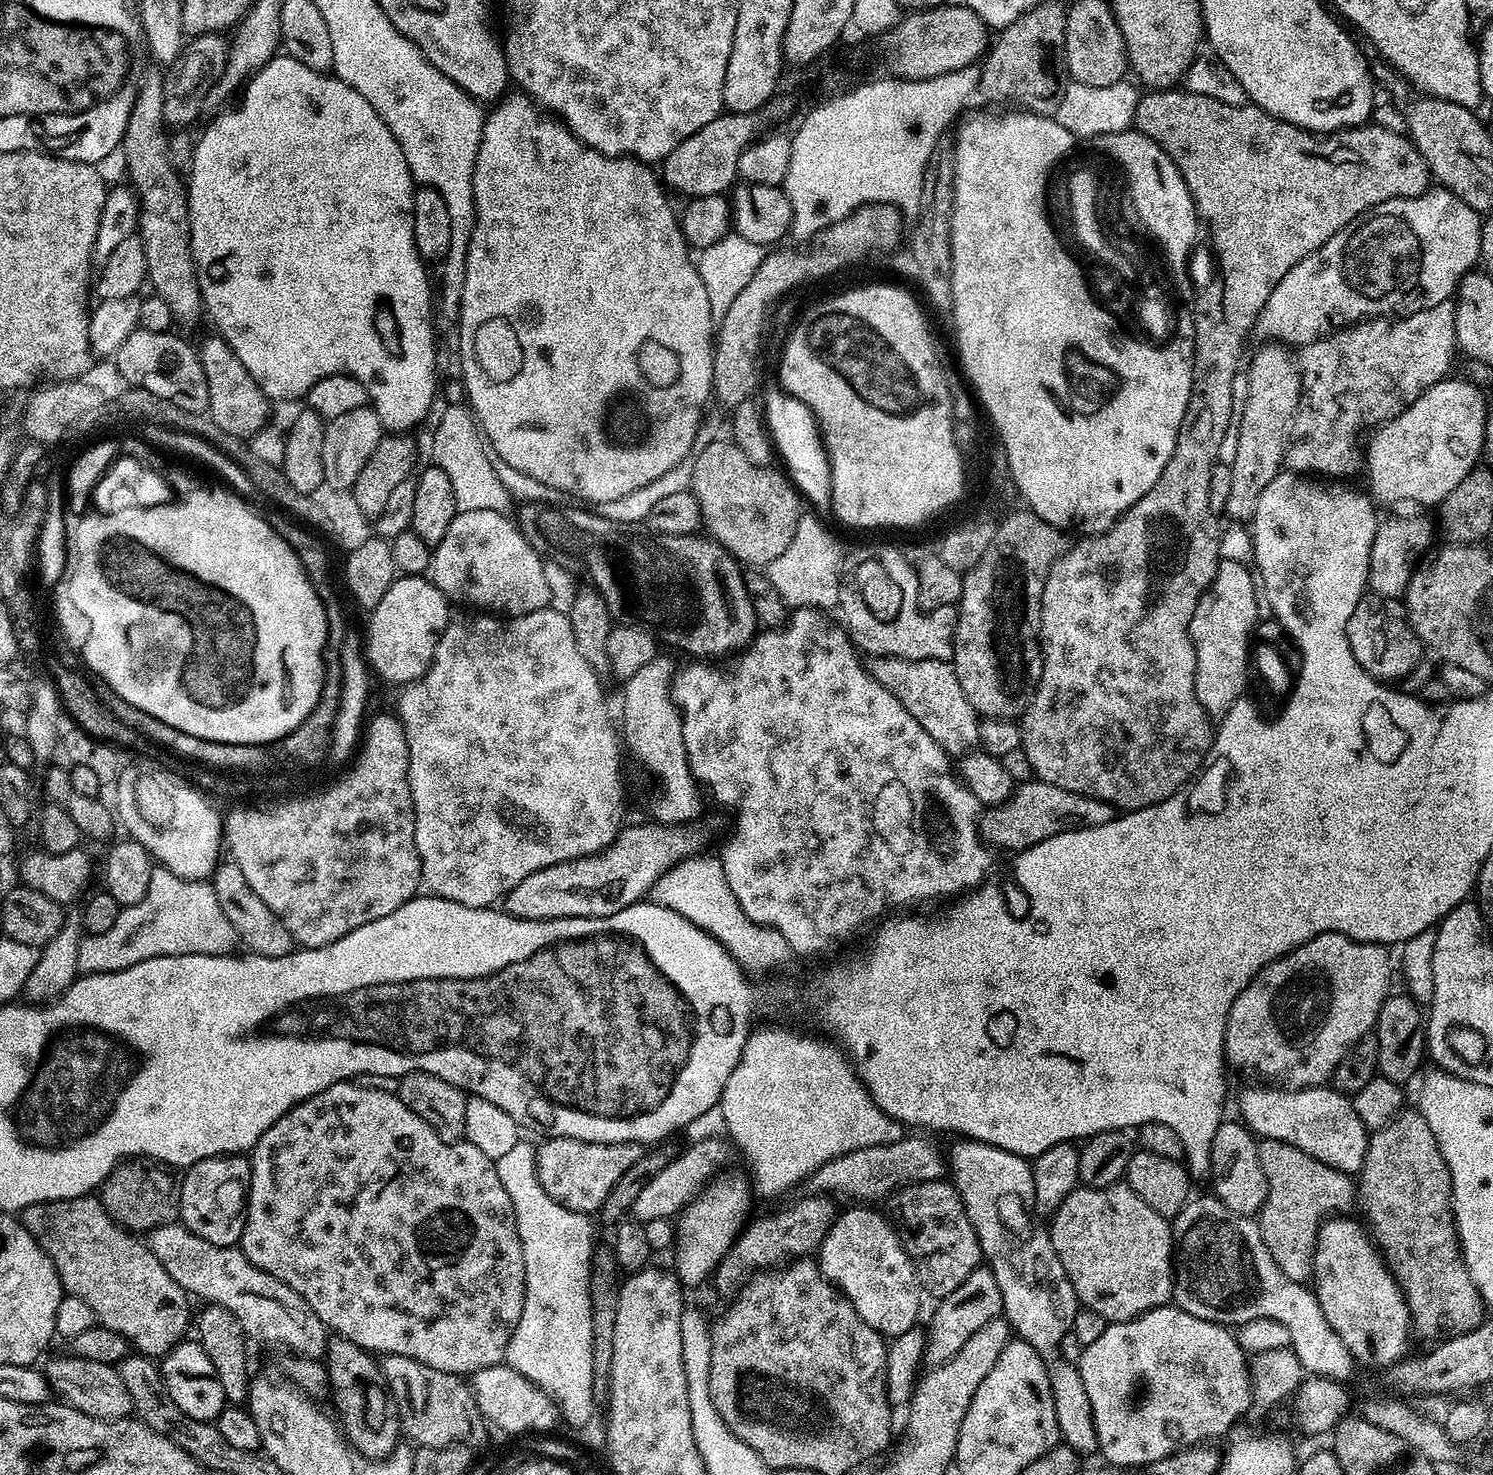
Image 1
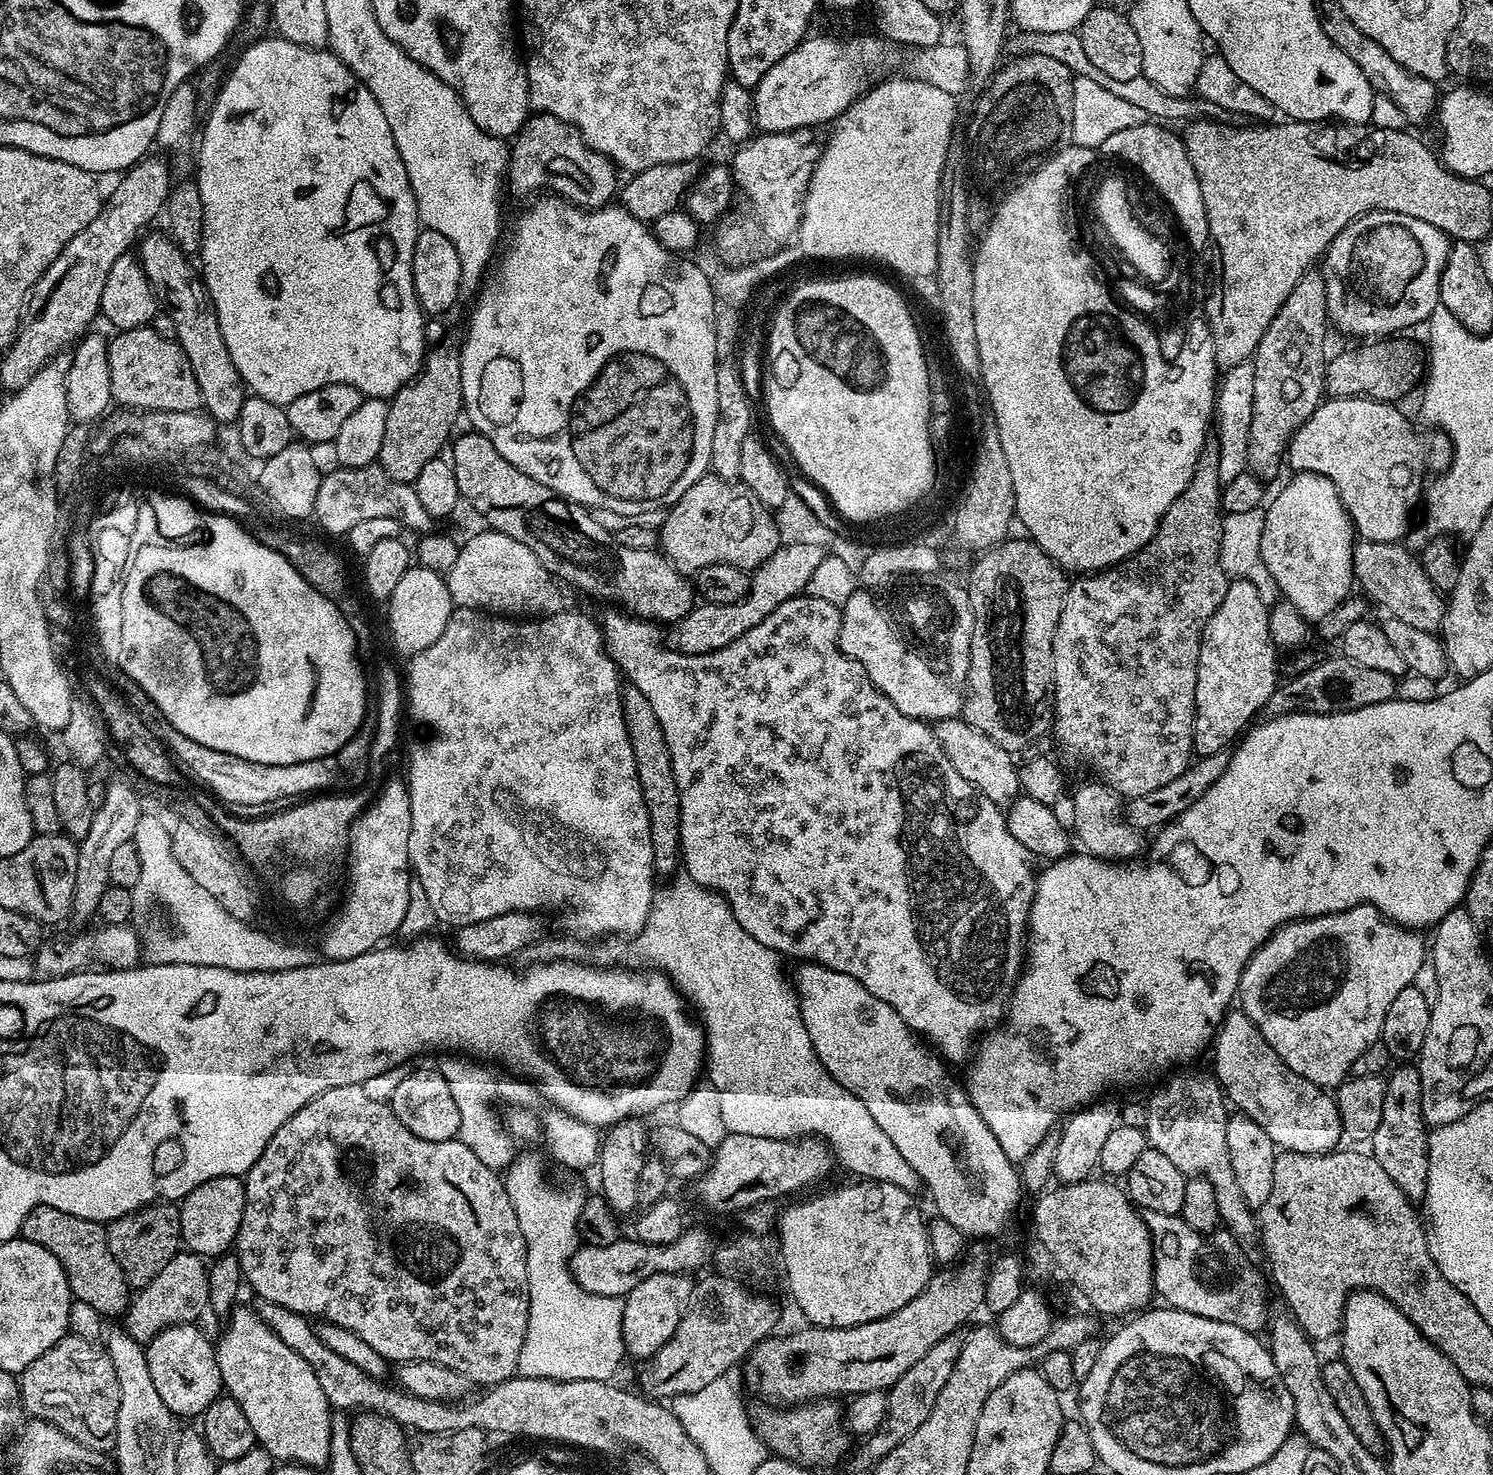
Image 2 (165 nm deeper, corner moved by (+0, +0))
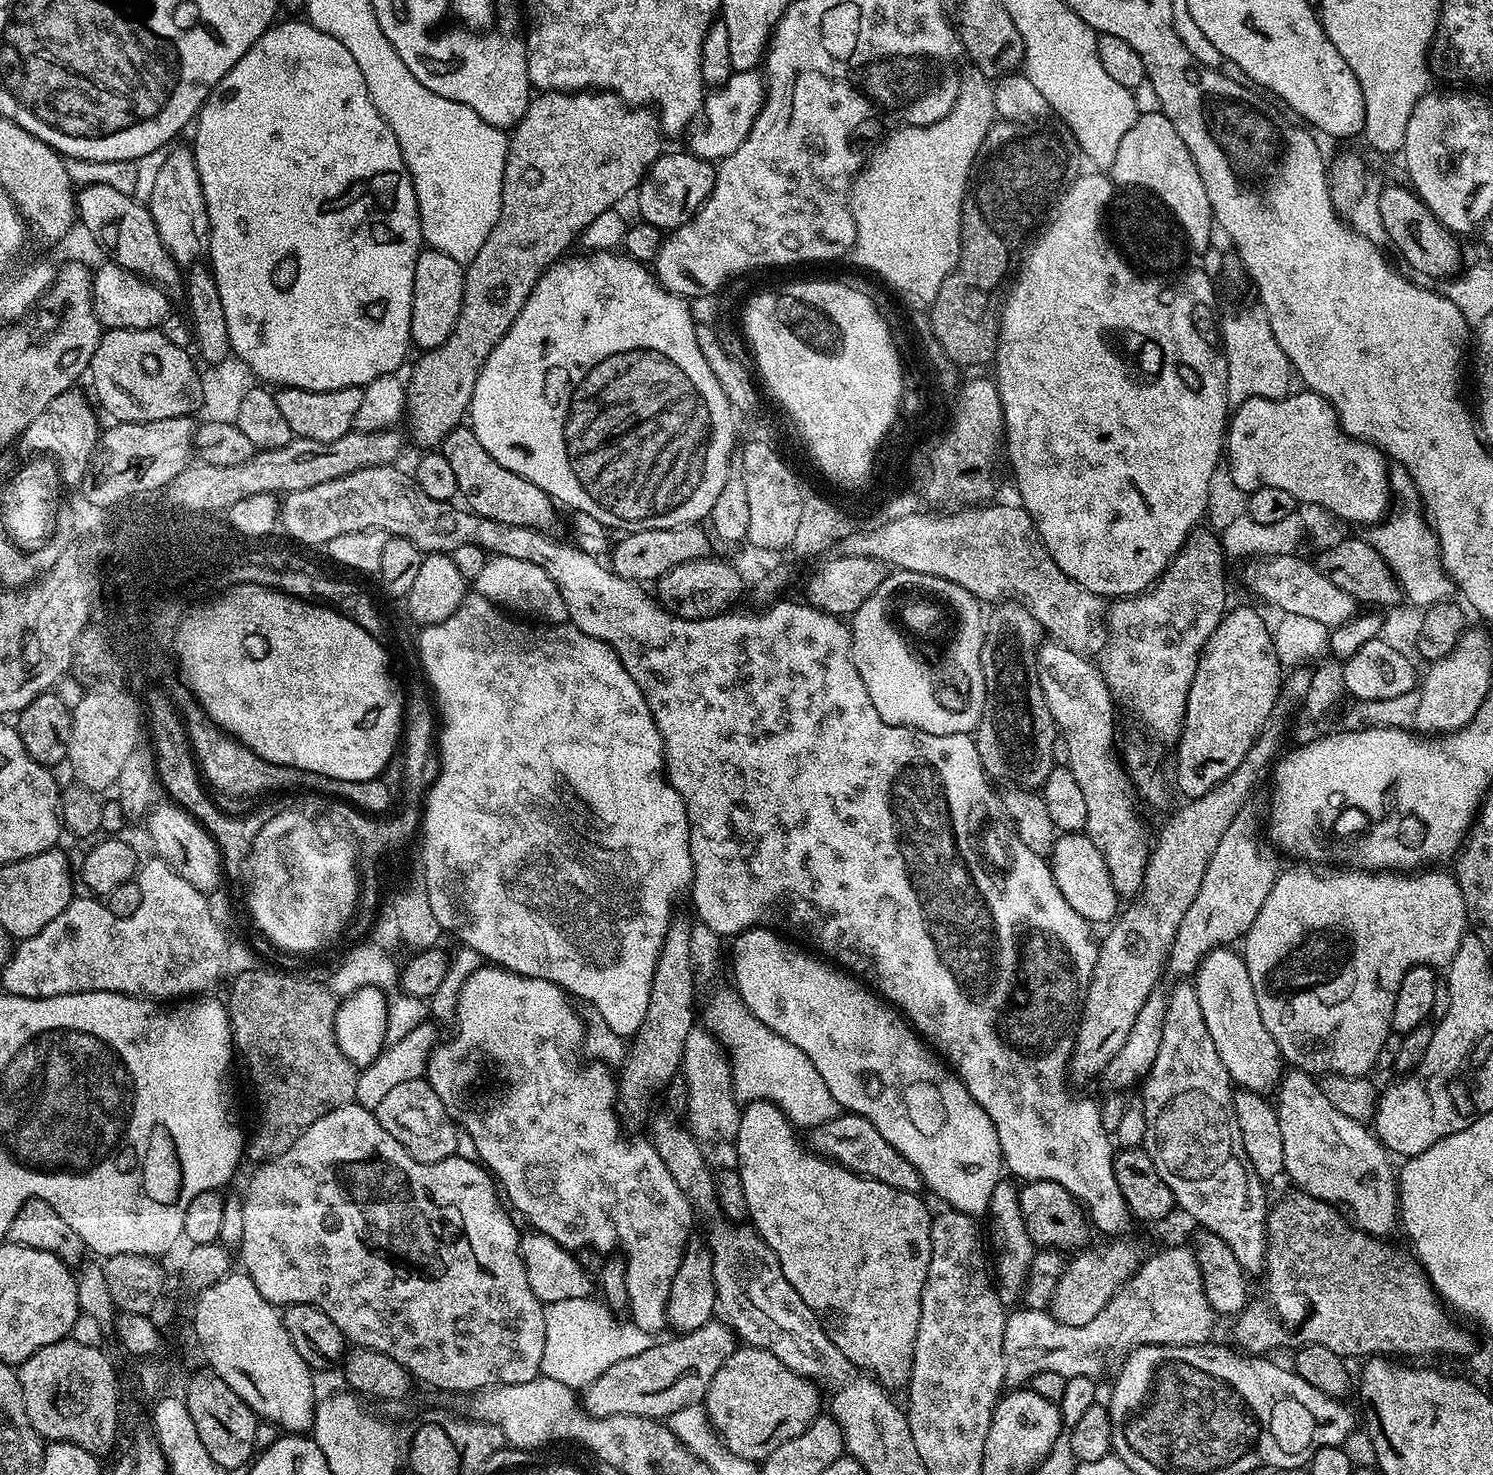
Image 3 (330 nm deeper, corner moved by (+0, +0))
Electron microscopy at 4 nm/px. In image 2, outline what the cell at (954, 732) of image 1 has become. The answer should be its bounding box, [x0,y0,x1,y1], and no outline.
[934,718,1021,806]

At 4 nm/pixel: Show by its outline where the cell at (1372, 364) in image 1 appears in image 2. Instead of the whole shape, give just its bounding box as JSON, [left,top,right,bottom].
[1324,338,1422,402]

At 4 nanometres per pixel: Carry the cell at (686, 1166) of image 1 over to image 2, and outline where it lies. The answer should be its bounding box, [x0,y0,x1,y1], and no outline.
[699,1132,834,1213]

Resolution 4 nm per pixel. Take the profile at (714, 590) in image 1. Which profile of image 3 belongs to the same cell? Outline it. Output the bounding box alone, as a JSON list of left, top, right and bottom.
[438,426,556,530]

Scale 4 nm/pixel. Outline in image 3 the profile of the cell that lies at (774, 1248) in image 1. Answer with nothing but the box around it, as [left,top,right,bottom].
[583,1318,737,1421]

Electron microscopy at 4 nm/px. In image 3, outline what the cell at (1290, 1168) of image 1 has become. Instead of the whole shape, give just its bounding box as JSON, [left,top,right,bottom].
[1231,1190,1476,1358]

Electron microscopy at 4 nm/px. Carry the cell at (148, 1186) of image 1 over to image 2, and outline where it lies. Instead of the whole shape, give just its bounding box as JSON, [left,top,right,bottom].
[106,1202,181,1290]

